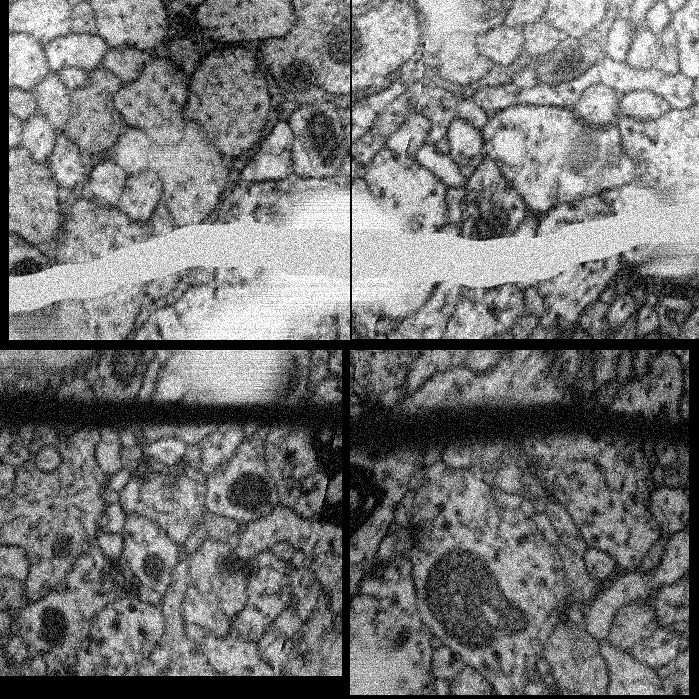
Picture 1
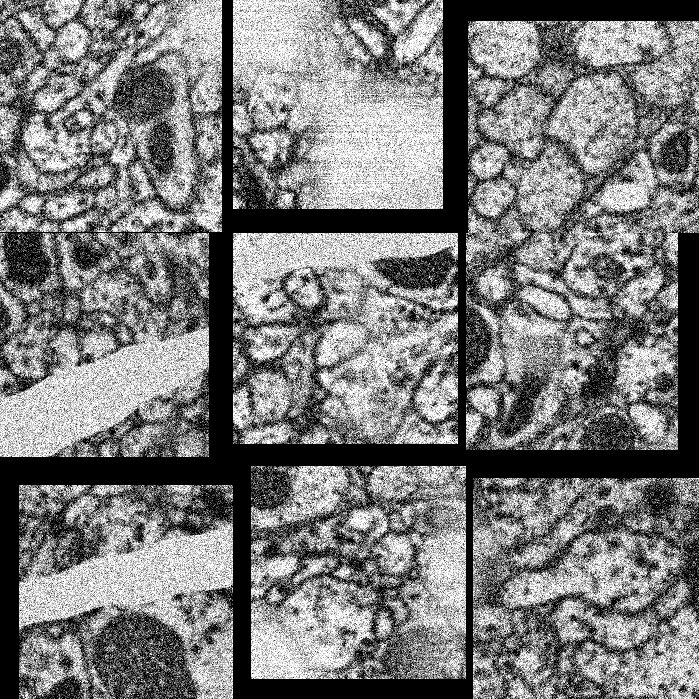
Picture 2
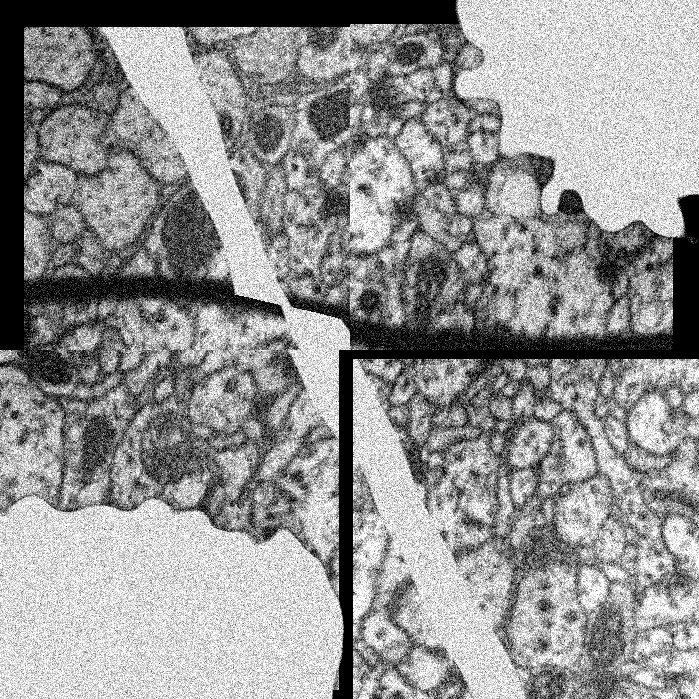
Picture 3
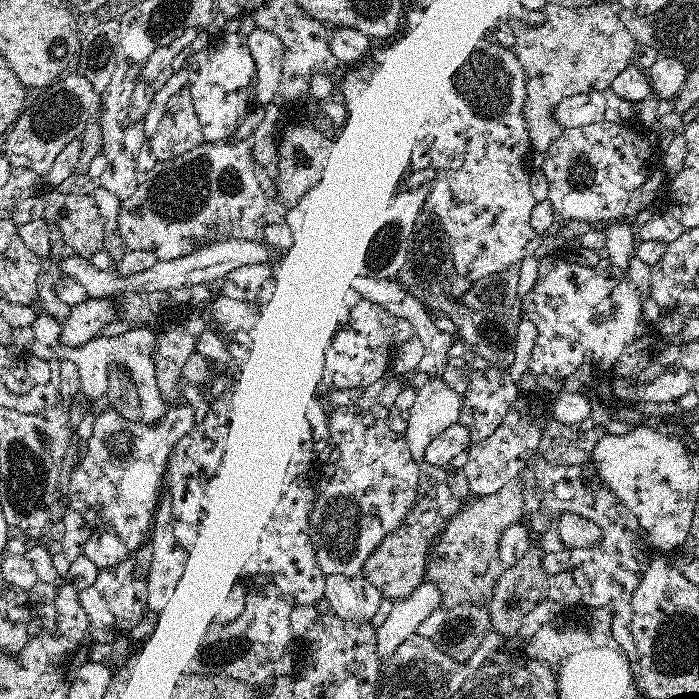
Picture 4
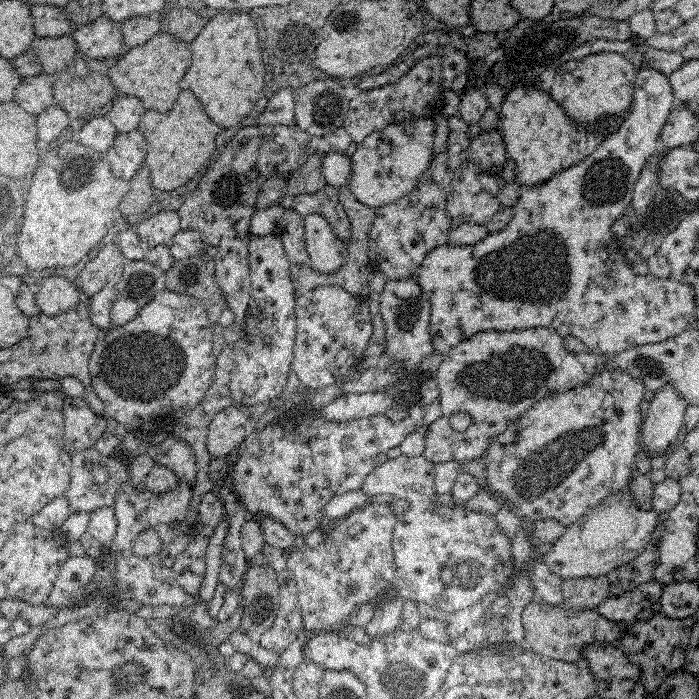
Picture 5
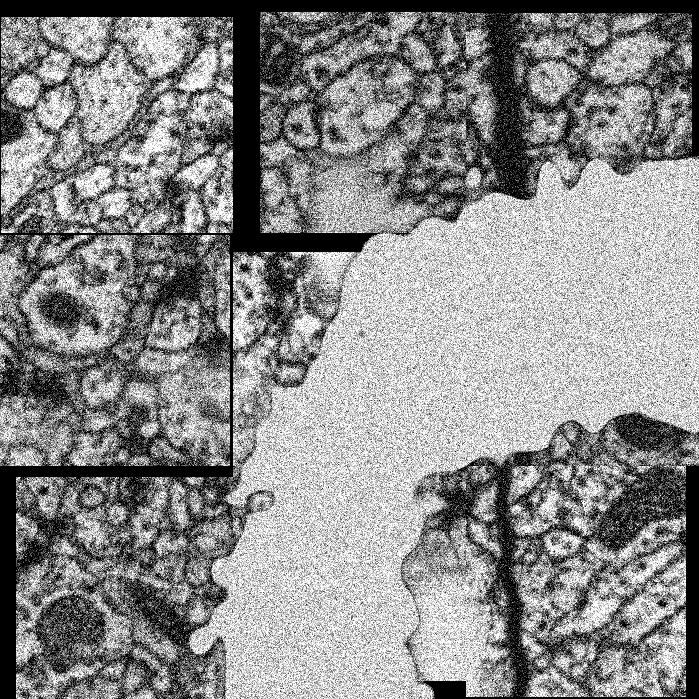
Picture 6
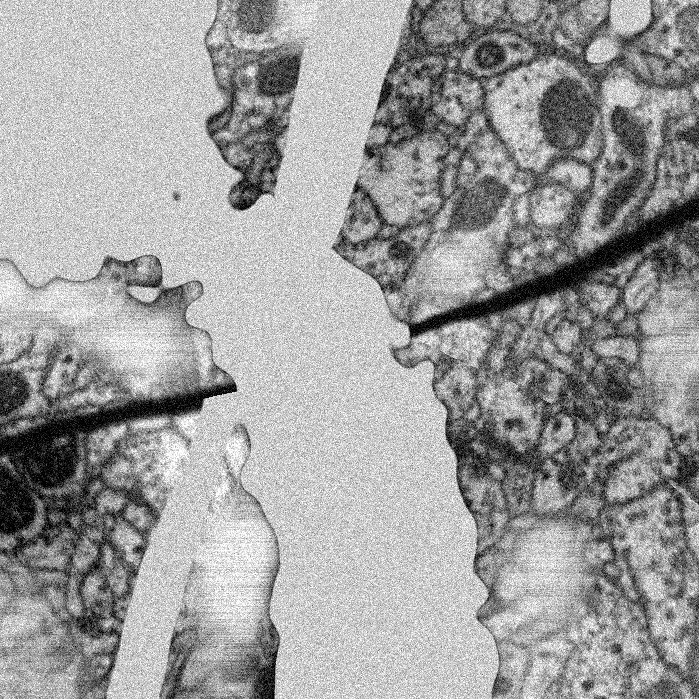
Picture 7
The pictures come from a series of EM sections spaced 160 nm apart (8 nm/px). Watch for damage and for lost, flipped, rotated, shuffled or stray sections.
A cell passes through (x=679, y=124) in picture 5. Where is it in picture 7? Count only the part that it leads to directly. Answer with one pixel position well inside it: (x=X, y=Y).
(x=544, y=111)

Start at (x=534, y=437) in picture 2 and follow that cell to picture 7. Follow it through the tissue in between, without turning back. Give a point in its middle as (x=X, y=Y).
(x=633, y=118)

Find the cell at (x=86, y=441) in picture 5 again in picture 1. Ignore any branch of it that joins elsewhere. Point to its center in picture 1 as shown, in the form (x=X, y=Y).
(x=107, y=452)

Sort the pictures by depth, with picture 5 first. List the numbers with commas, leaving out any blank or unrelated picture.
5, 6, 1, 2, 7, 4, 3

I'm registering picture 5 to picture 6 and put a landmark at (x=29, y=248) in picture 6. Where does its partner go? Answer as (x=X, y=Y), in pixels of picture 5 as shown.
(x=107, y=304)

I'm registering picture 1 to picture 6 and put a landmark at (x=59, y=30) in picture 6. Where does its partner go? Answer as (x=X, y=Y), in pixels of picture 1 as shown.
(x=134, y=115)

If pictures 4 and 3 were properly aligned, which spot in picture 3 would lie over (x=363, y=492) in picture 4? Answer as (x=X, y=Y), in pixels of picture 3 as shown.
(x=452, y=513)

